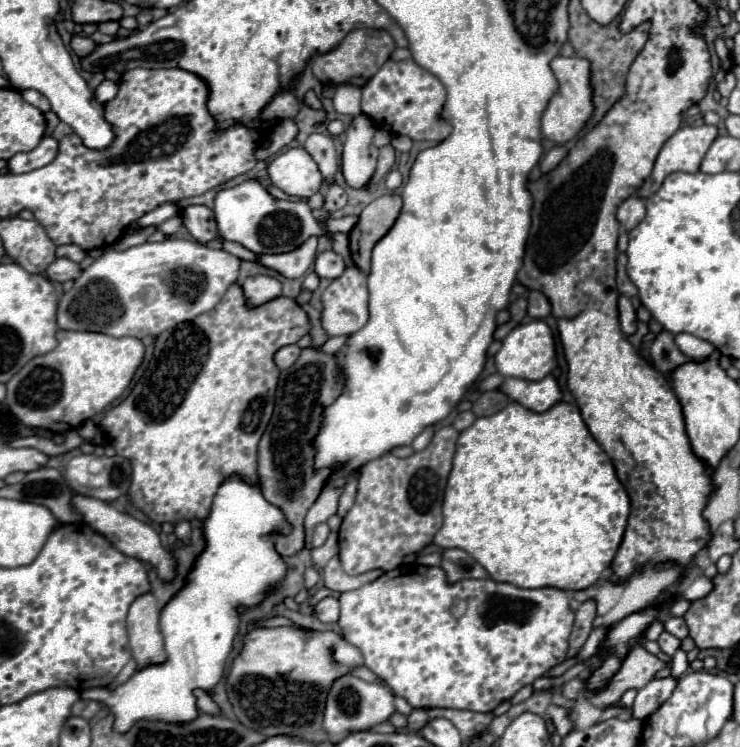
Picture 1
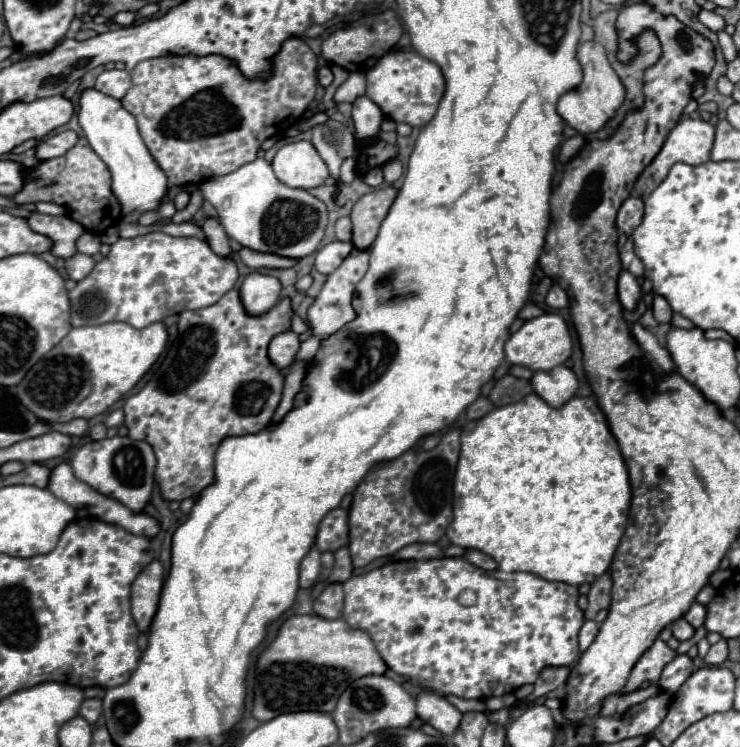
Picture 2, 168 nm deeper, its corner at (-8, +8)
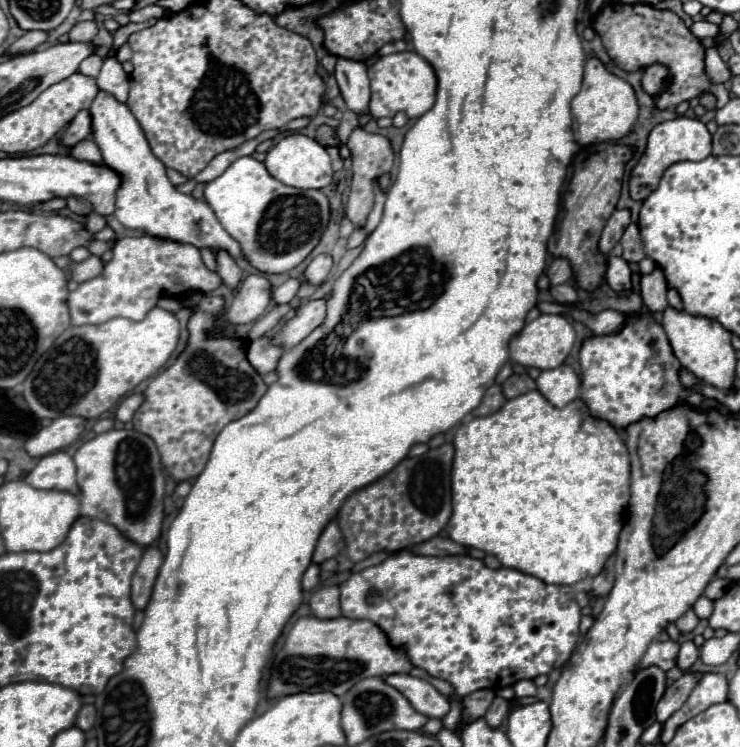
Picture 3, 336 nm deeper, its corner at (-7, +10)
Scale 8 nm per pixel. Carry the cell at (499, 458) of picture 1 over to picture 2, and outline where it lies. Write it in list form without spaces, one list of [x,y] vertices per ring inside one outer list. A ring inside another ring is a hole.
[[[529,394],[515,404],[495,408],[487,416],[469,422],[467,428],[463,428],[461,456],[459,456],[455,482],[453,482],[453,522],[447,528],[447,538],[453,544],[457,544],[461,548],[477,548],[477,550],[493,556],[493,560],[497,560],[497,564],[503,572],[531,572],[545,580],[557,580],[557,582],[565,582],[571,586],[579,586],[583,582],[593,582],[601,574],[607,572],[607,568],[611,566],[613,554],[621,542],[621,536],[625,532],[627,520],[629,520],[631,486],[629,486],[629,474],[625,472],[627,468],[625,468],[623,456],[619,452],[619,446],[617,446],[613,434],[609,432],[605,414],[597,406],[595,398],[591,398],[591,396],[581,398],[581,400],[579,398],[581,396],[571,398],[561,408],[551,408],[537,394]]]

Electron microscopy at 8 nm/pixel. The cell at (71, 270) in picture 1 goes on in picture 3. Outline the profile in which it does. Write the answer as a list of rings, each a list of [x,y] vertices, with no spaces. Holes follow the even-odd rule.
[[[90,256],[88,260],[84,260],[84,262],[80,262],[80,264],[74,266],[72,280],[76,280],[78,284],[82,284],[86,280],[92,280],[92,278],[100,276],[102,274],[102,268],[104,268],[102,260],[98,256]]]

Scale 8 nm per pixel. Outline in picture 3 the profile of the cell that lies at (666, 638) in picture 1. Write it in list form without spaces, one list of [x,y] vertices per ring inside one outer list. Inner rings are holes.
[[[690,608],[684,616],[680,616],[680,618],[676,620],[676,626],[678,626],[680,632],[692,632],[692,630],[696,628],[696,624],[698,624],[698,616],[694,614],[692,608]]]

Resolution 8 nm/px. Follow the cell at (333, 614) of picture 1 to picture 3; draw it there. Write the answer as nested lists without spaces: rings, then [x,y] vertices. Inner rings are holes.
[[[338,586],[318,588],[310,598],[310,608],[316,618],[338,618],[340,616],[340,590],[338,590]]]

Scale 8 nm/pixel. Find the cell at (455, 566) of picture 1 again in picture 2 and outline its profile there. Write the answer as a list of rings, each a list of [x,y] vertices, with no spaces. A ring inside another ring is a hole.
[[[465,550],[465,558],[467,558],[471,564],[475,564],[477,568],[487,570],[487,572],[497,568],[497,562],[495,562],[491,556],[487,556],[487,554],[479,552],[479,550]]]

